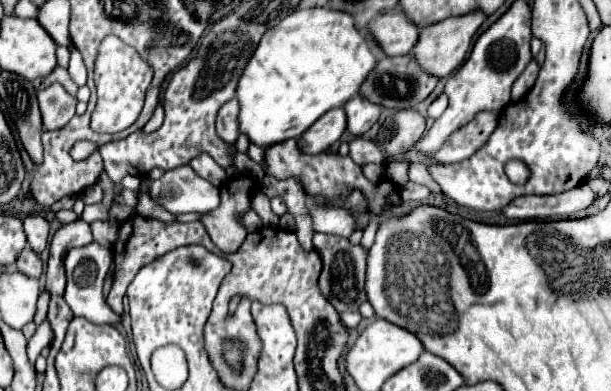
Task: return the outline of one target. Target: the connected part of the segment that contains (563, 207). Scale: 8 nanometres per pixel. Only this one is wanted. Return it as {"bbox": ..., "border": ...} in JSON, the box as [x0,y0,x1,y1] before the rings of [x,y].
{"bbox":[501,184,593,220],"border":[[[579,184],[577,188],[561,192],[561,194],[555,194],[555,196],[521,196],[521,198],[515,198],[501,212],[503,212],[503,216],[515,218],[515,220],[537,220],[538,218],[542,220],[569,219],[576,218],[577,212],[585,210],[587,206],[591,206],[591,202],[593,202],[591,188],[587,184]]]}

